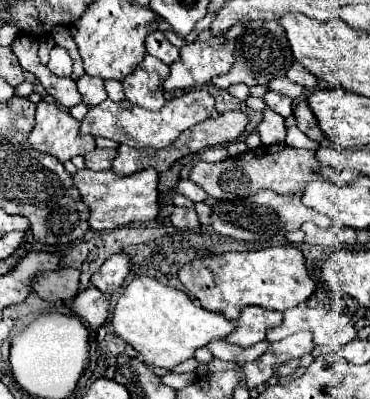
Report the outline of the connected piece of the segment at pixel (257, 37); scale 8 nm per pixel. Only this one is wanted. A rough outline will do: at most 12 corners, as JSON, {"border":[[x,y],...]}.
{"border":[[251,21],[219,89],[285,77],[293,53],[277,21]]}

